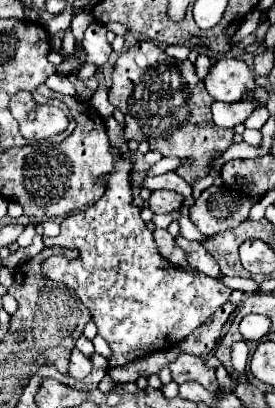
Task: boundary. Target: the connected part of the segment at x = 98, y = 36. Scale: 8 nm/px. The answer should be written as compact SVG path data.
M93 21L87 27L82 41L87 58L83 65L92 63L93 65L97 65L97 67L101 67L107 61L107 57L111 55L113 49L111 49L109 41L105 39L105 33L107 33L107 27L101 25L101 23L97 23L97 21Z

